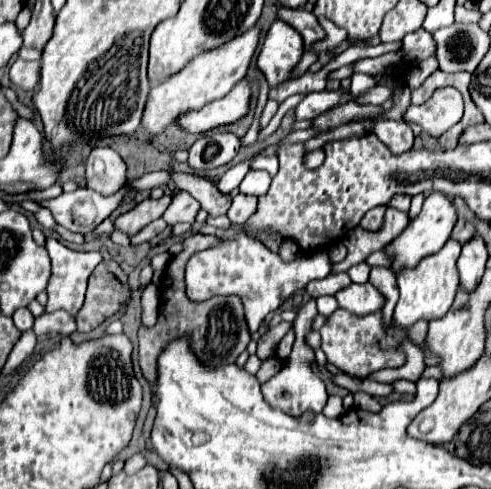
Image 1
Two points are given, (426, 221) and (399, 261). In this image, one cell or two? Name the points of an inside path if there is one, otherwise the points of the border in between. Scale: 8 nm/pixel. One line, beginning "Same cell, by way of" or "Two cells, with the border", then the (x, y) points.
Same cell, by way of (423, 237)

